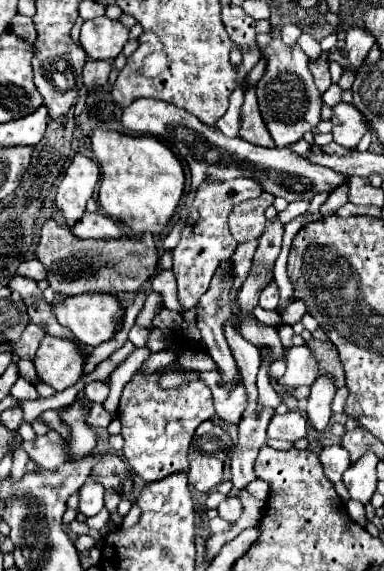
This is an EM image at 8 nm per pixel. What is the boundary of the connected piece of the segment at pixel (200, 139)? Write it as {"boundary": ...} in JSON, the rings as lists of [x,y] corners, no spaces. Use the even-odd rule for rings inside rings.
{"boundary":[[[137,98],[129,106],[123,108],[121,124],[125,130],[129,130],[133,134],[159,136],[159,138],[167,140],[179,152],[179,156],[189,164],[191,190],[187,194],[179,220],[175,222],[171,234],[167,234],[167,238],[163,240],[163,246],[169,250],[173,250],[175,244],[181,240],[181,230],[185,226],[191,202],[195,198],[195,188],[199,188],[201,182],[205,182],[205,180],[223,182],[223,180],[235,180],[235,178],[251,178],[261,184],[263,192],[269,192],[273,196],[283,196],[287,202],[311,200],[313,194],[317,194],[321,190],[333,190],[339,184],[347,182],[343,176],[339,176],[331,168],[313,164],[305,156],[287,152],[287,148],[263,148],[263,146],[255,146],[243,138],[227,138],[219,132],[217,126],[207,126],[207,124],[199,122],[187,110],[181,110],[169,102]]]}

